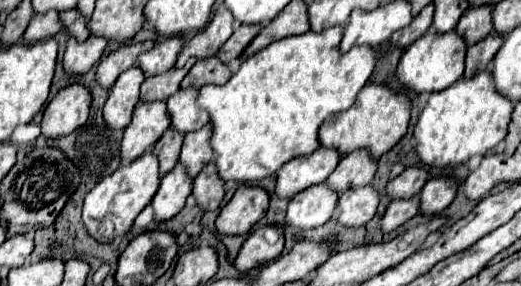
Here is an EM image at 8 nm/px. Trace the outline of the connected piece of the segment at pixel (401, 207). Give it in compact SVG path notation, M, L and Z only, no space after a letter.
M414 196L408 200L392 200L386 214L382 216L380 228L382 228L382 232L392 232L394 228L402 226L418 212L420 212L420 196Z

